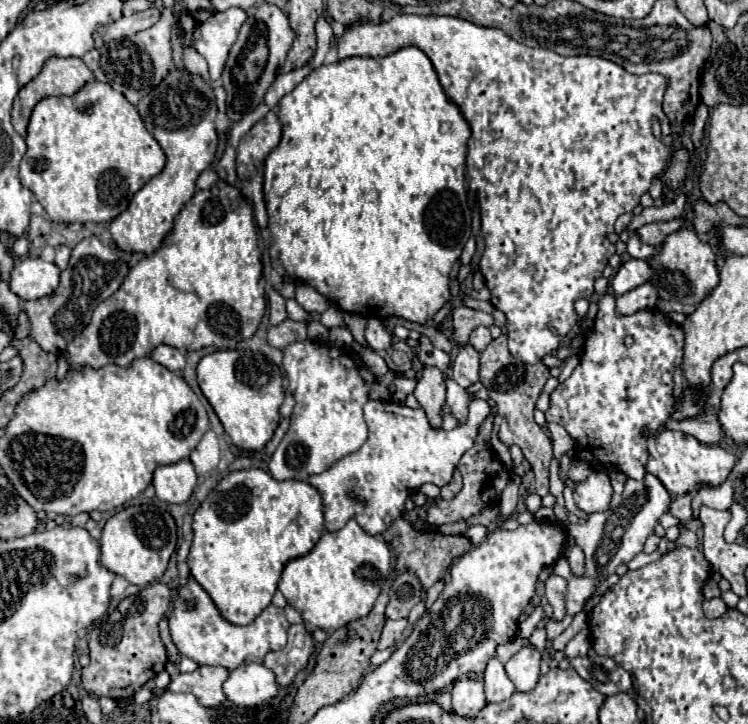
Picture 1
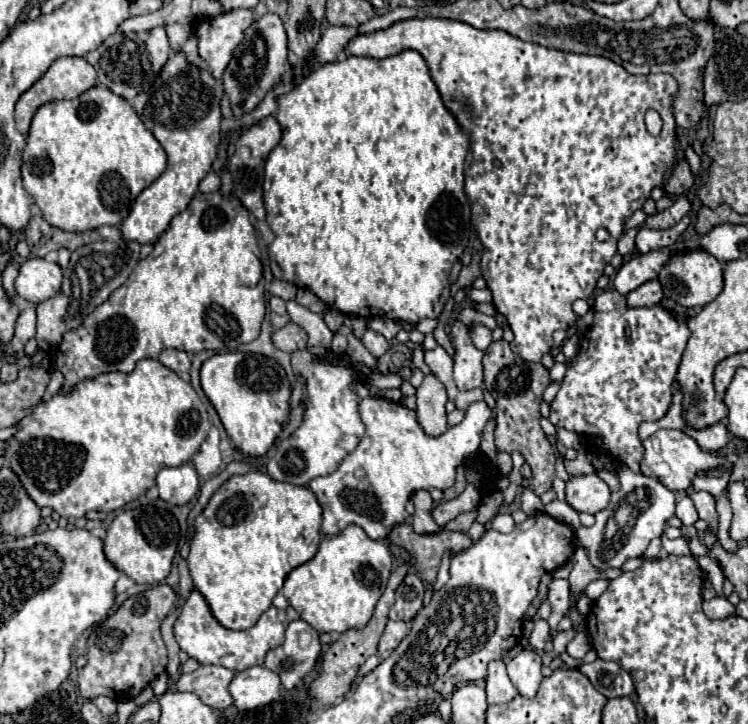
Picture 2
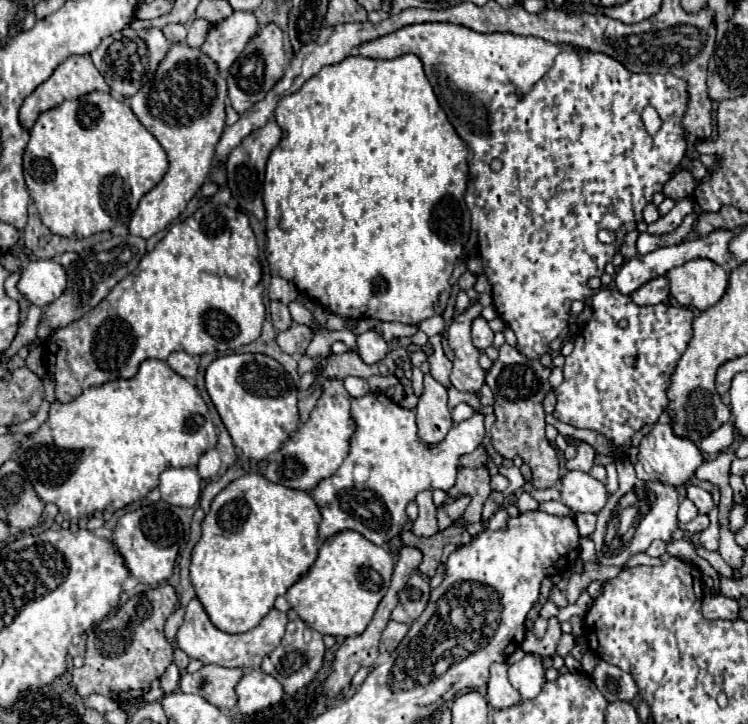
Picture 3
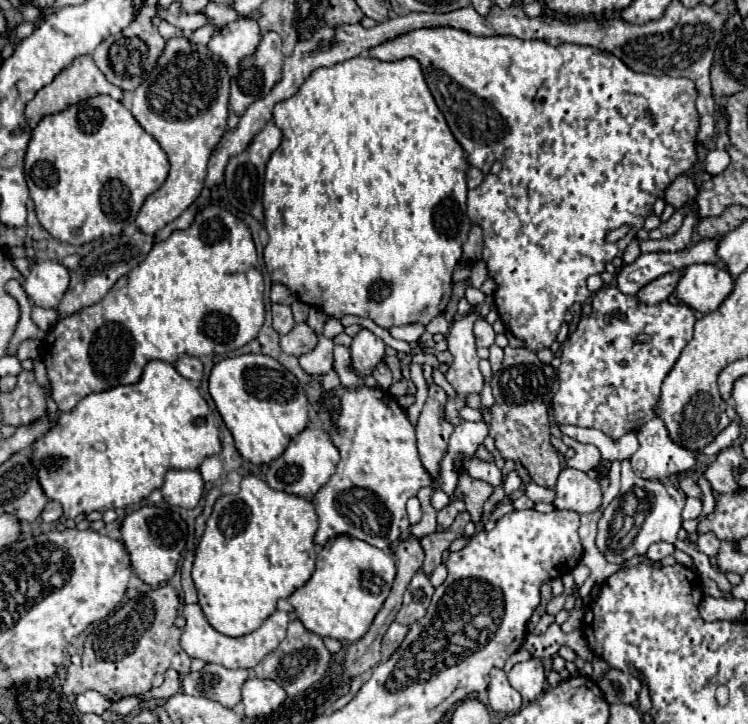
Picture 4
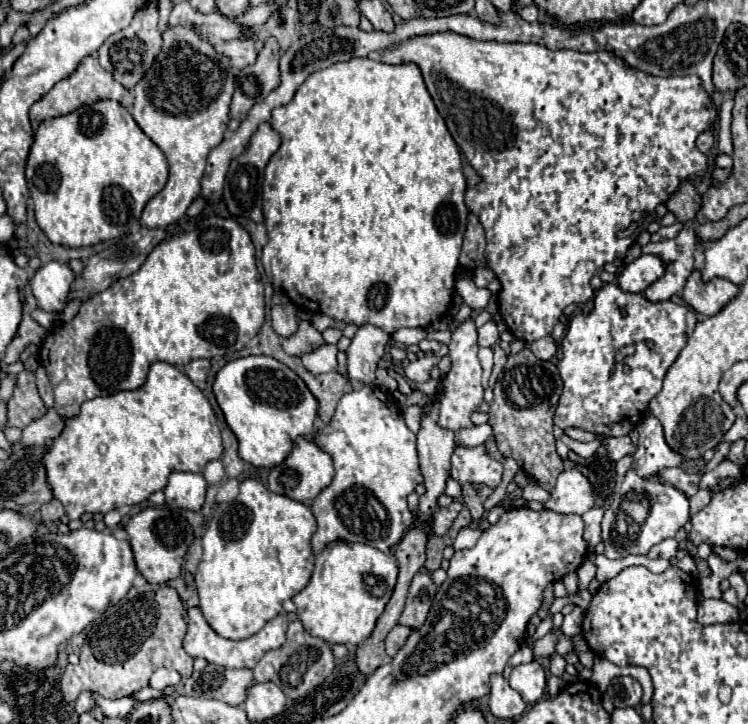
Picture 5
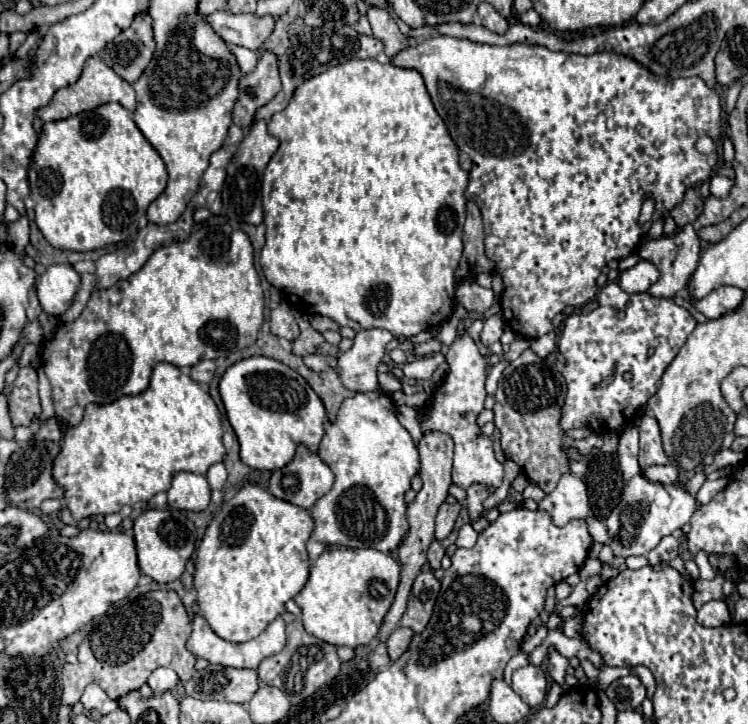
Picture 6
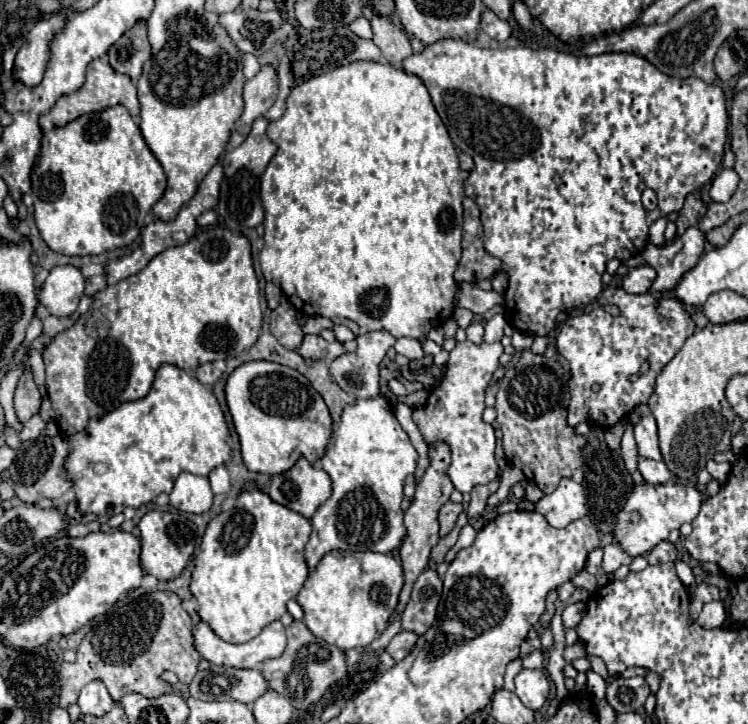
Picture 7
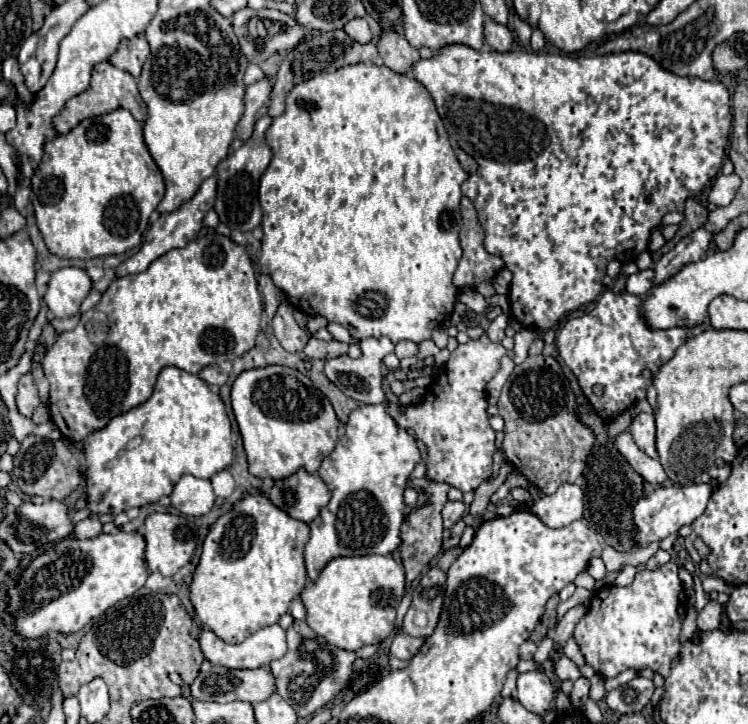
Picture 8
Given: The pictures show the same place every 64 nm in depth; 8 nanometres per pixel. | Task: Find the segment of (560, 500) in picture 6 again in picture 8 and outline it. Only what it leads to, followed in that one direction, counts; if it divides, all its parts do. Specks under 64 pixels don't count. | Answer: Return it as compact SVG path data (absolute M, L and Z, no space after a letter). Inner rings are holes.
M564 482L554 494L540 496L532 508L536 516L544 520L550 528L564 528L574 520L582 518L584 512L584 494L580 486Z

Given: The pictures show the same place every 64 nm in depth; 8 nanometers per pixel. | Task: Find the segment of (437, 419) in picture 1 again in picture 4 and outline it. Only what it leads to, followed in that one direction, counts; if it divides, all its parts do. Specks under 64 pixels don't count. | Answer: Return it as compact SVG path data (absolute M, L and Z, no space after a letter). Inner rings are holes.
M423 365L423 374L428 386L428 396L426 404L424 404L422 412L420 412L418 424L416 424L416 434L418 434L420 458L422 458L424 466L426 466L426 470L432 476L436 476L438 468L440 468L438 462L446 454L448 438L450 438L454 426L448 424L448 420L444 420L444 404L446 404L448 396L438 384L434 384L432 372L433 369L430 365Z

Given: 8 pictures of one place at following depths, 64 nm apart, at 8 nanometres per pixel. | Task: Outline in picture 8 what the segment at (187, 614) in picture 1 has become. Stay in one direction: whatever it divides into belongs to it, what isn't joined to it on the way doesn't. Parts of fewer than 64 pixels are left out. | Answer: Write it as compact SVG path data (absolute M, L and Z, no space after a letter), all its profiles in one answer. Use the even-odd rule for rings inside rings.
M280 624L260 628L242 644L226 644L212 630L202 630L198 642L204 658L224 668L260 668L286 652L286 632Z

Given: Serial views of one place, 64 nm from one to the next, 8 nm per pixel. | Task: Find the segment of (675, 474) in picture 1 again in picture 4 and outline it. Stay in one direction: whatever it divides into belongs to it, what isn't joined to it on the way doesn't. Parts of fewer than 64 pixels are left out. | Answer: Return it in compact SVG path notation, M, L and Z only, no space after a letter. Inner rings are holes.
M660 418L646 422L638 430L640 448L630 458L636 476L646 480L666 480L696 466L696 452L672 442Z

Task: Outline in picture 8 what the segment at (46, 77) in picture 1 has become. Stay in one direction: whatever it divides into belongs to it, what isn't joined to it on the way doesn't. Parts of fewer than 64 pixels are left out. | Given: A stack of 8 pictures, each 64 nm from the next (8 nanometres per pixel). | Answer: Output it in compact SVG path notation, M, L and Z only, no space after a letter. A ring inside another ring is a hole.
M100 62L96 64L96 68L92 68L92 80L90 80L90 86L80 92L80 96L74 96L72 100L68 100L60 112L60 116L56 116L56 120L52 120L52 128L60 134L66 134L70 132L78 122L82 122L84 118L90 118L90 116L102 116L102 114L108 114L116 108L126 108L132 112L132 116L138 120L138 122L144 122L146 120L146 106L138 94L138 86L136 86L136 80L132 74L124 72L124 70L118 70L114 68L110 62Z

